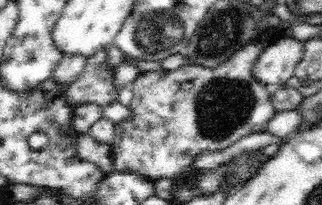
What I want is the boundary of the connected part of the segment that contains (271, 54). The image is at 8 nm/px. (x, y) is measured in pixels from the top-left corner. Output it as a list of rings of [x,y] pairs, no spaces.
[[[283,38],[261,54],[255,64],[255,77],[267,84],[285,85],[294,68],[305,56],[305,41]]]

